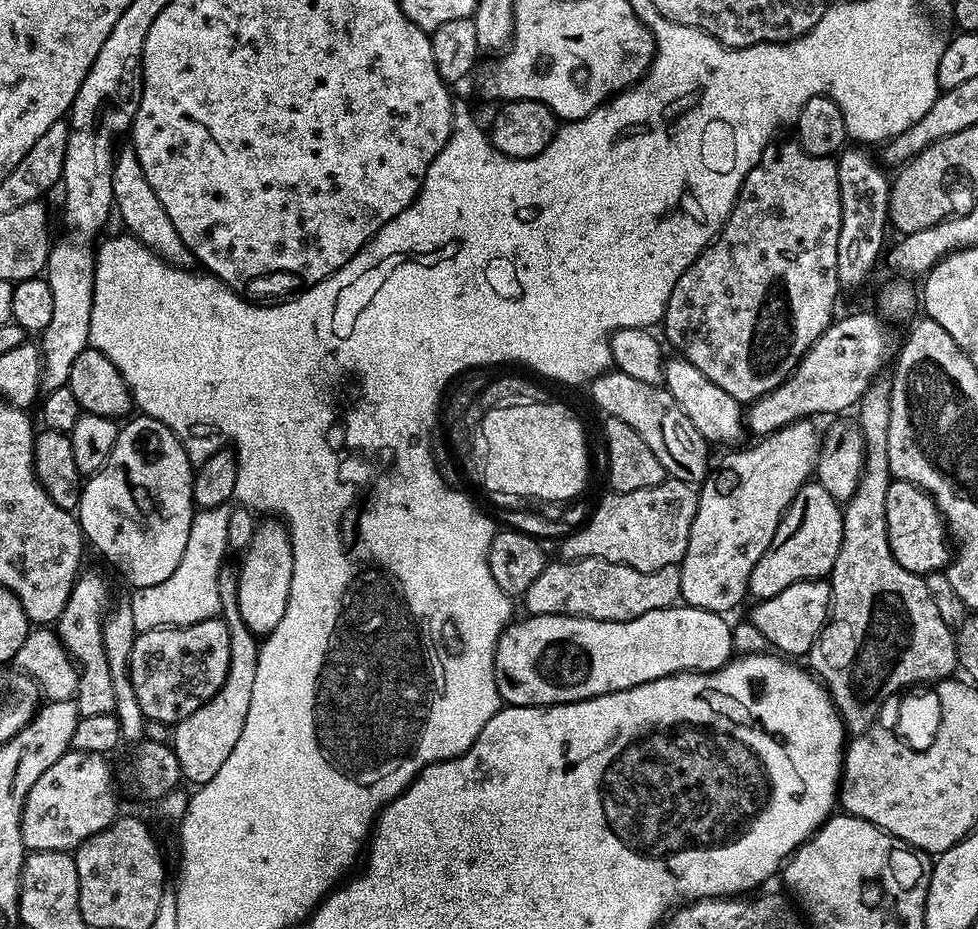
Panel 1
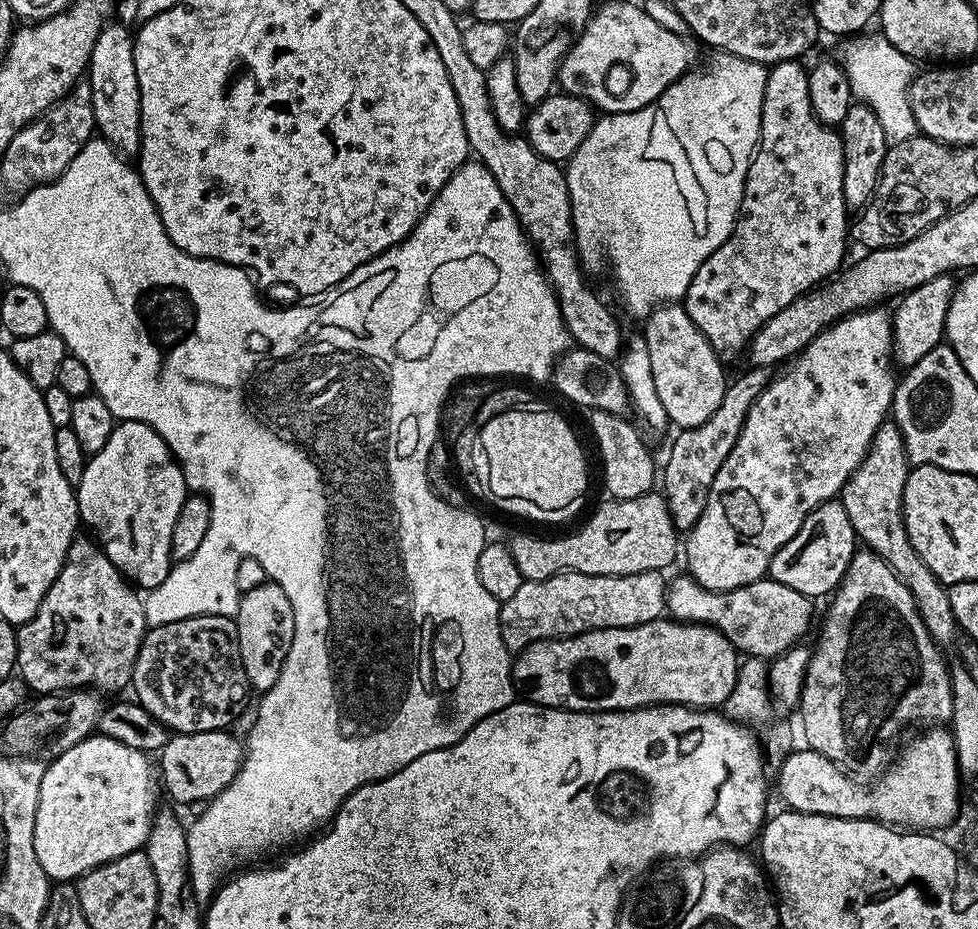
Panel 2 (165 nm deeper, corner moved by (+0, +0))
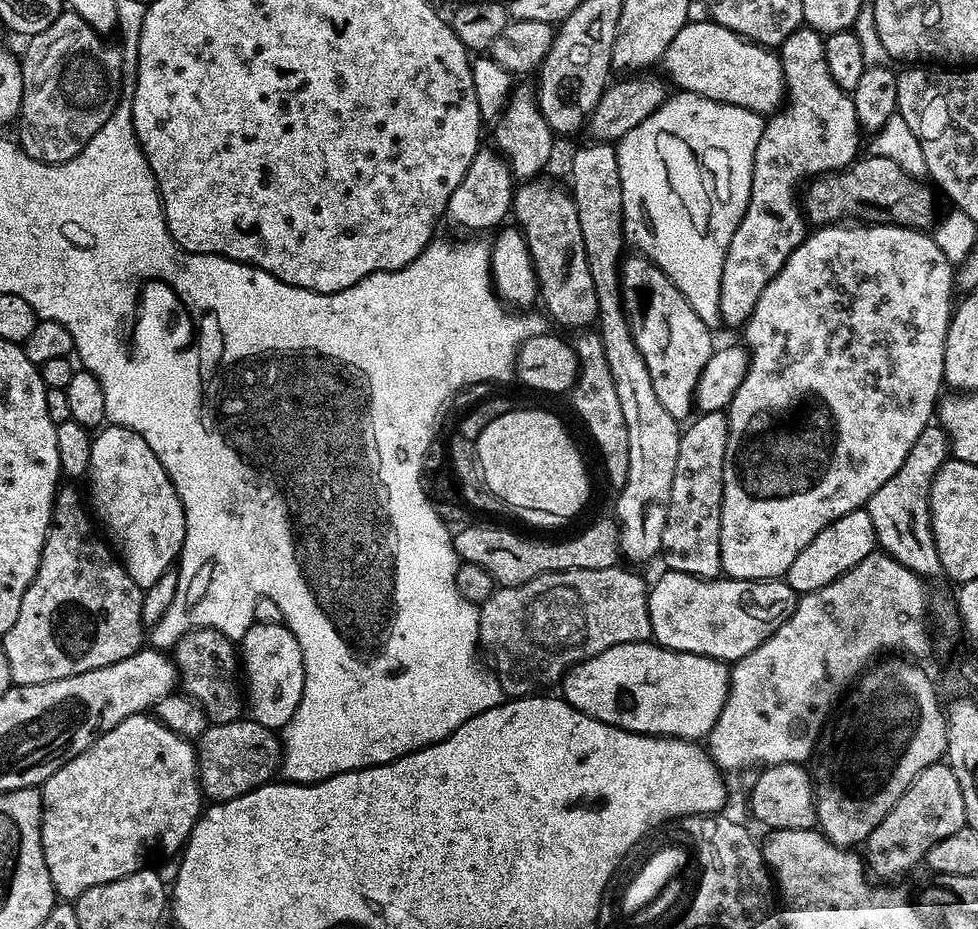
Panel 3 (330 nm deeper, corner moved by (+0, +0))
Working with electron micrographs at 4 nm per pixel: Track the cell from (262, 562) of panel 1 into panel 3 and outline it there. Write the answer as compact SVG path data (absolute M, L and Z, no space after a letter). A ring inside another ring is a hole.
M253 623L239 641L242 676L246 681L246 708L251 719L273 730L283 729L290 722L298 702L304 696L304 663L302 646L287 624ZM248 679L248 684L247 680ZM252 711L252 712L250 712Z

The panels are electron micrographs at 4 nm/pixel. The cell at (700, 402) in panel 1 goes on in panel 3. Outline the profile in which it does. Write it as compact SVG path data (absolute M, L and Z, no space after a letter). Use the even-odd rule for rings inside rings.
M636 254L636 264L628 268L628 276L620 273L620 292L624 295L624 309L628 312L628 325L632 331L632 337L638 350L642 350L642 358L646 360L646 370L650 370L654 390L658 393L662 406L669 412L670 418L681 422L687 421L694 412L698 374L702 374L702 366L706 366L714 350L713 329L708 328L706 322L698 318L698 314L694 314L694 306L690 306L690 302L678 290L678 286L670 282L667 274L645 256Z

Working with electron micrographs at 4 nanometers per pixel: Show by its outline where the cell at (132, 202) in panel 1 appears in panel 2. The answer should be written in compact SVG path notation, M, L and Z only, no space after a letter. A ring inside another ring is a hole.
M112 20L104 25L99 32L98 40L94 42L91 57L86 69L86 82L91 86L91 109L94 110L95 129L109 145L123 155L137 155L140 150L140 91L136 72L135 39L131 31Z

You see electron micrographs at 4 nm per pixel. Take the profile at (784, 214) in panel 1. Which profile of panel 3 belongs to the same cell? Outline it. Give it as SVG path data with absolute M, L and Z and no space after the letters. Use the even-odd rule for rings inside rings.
M801 26L780 44L778 55L786 99L782 110L767 117L762 138L758 138L750 198L726 250L718 294L720 319L725 325L742 326L748 321L758 298L762 298L762 290L770 286L786 258L804 240L806 221L798 199L802 182L847 168L862 148L862 129L851 95L830 78L826 67L824 36L814 28Z

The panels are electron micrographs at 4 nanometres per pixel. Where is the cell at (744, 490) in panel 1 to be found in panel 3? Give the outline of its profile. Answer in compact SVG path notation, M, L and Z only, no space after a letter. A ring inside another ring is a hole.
M841 222L820 226L815 230L809 231L802 243L792 251L790 258L786 258L780 273L773 278L770 286L766 286L766 290L762 290L762 298L758 298L758 306L754 306L754 314L750 314L748 321L742 325L742 332L744 332L742 344L743 347L748 349L750 363L746 378L742 378L742 386L738 386L734 398L728 403L726 409L728 413L728 441L726 442L726 458L724 459L724 497L720 507L720 566L725 577L733 580L774 580L787 577L794 558L798 558L798 554L802 554L802 550L806 550L806 546L810 546L814 534L818 534L826 525L834 523L838 518L842 518L842 514L850 514L855 508L865 507L868 499L874 494L874 490L878 490L878 486L882 486L883 483L892 478L898 472L898 466L902 466L902 462L906 462L906 454L910 454L918 434L922 434L924 429L929 427L931 420L928 419L931 416L933 419L938 399L942 394L940 388L943 389L945 387L944 343L948 333L948 323L952 320L954 311L952 292L954 293L954 265L948 261L946 254L942 254L942 250L938 250L935 239L927 231L919 228L903 228L901 224Z

